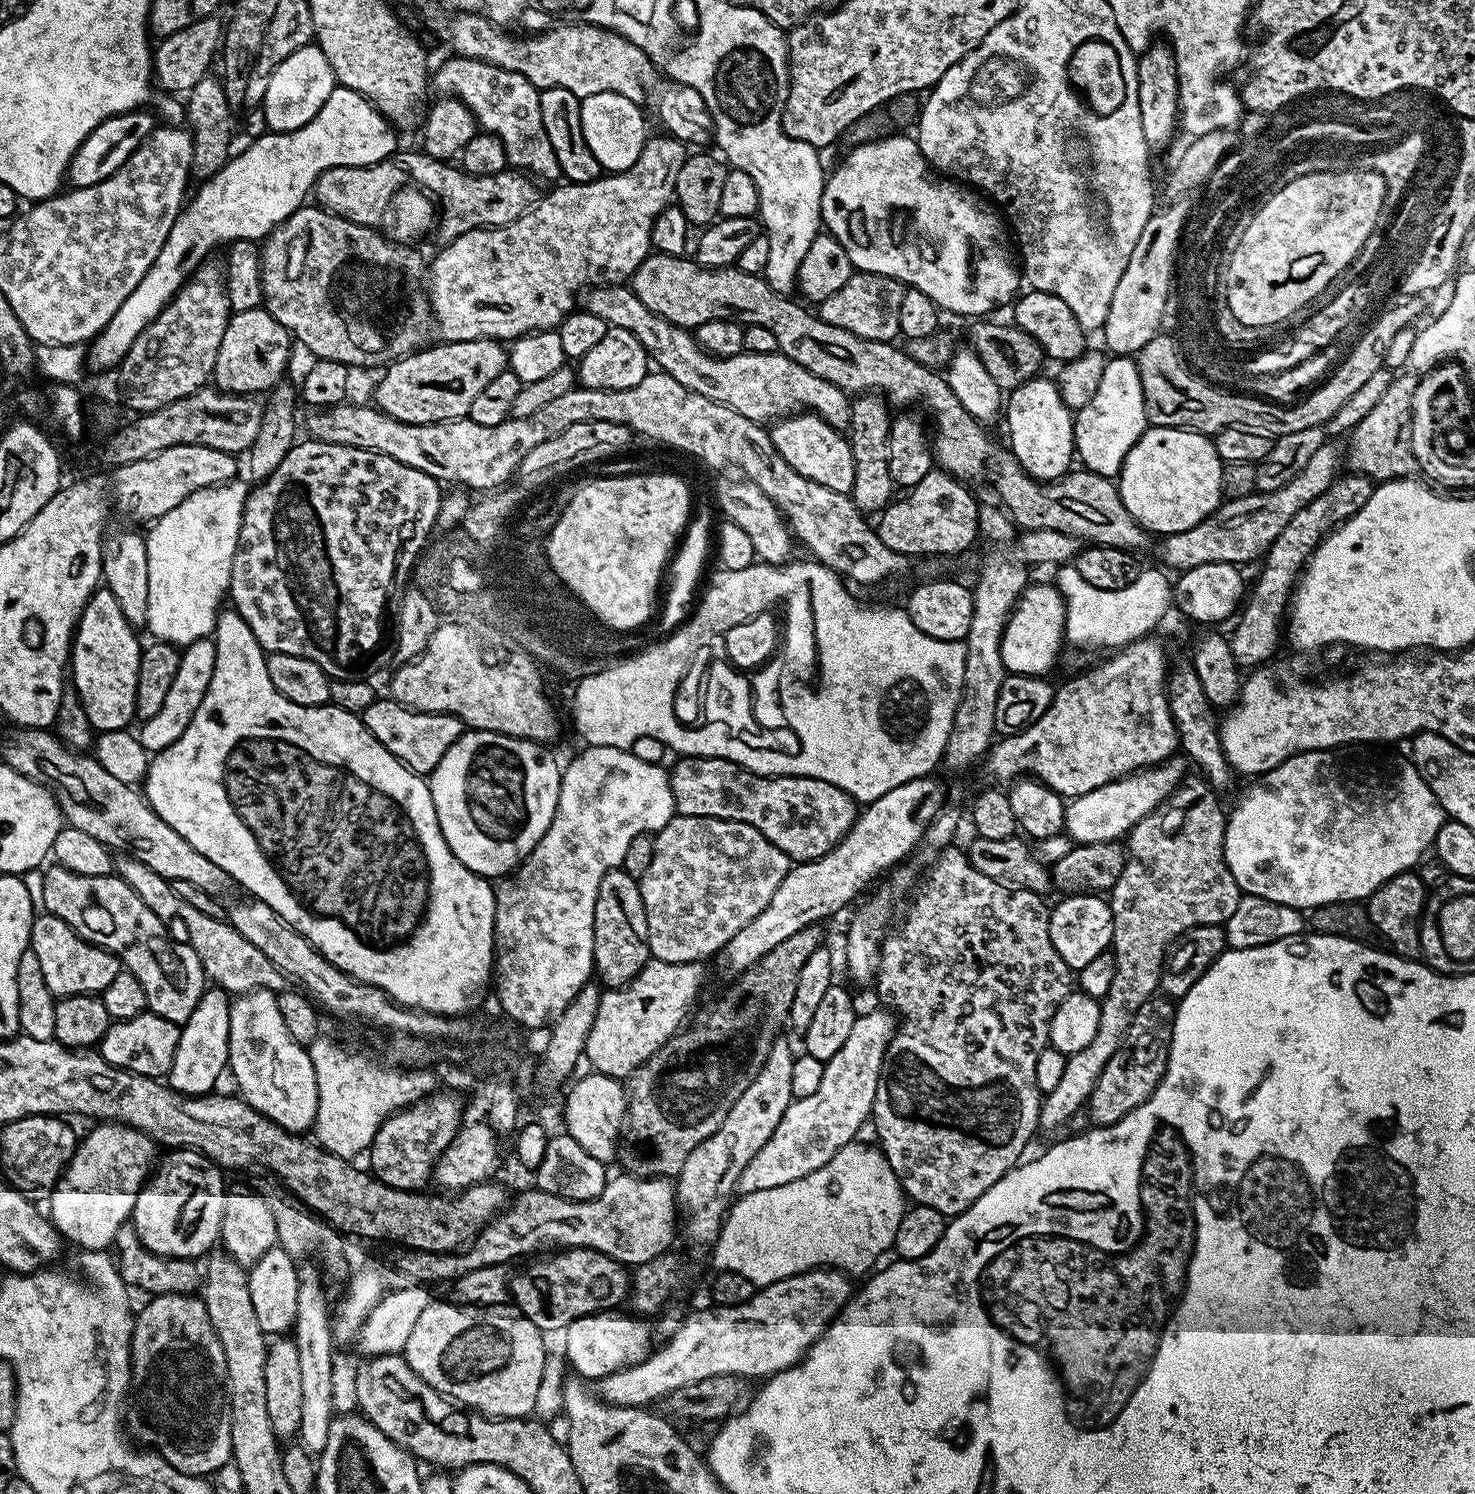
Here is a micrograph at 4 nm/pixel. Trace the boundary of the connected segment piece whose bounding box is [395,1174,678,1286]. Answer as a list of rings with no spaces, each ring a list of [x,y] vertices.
[[[629,1174],[613,1175],[608,1185],[589,1200],[567,1200],[558,1198],[554,1194],[546,1194],[539,1190],[524,1192],[520,1197],[513,1199],[491,1220],[476,1236],[466,1250],[459,1254],[450,1252],[422,1252],[413,1251],[412,1256],[404,1256],[396,1264],[396,1284],[400,1286],[409,1283],[408,1276],[412,1276],[411,1283],[416,1286],[431,1285],[431,1280],[455,1281],[457,1277],[467,1272],[478,1270],[480,1267],[490,1267],[495,1264],[507,1265],[515,1256],[524,1256],[543,1244],[561,1244],[561,1249],[592,1248],[595,1252],[606,1254],[625,1266],[635,1266],[650,1262],[656,1256],[661,1256],[673,1247],[672,1239],[678,1236],[678,1205],[676,1203],[676,1190],[671,1179],[644,1179]]]

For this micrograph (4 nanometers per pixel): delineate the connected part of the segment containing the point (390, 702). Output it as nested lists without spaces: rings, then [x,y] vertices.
[[[377,698],[364,711],[362,719],[373,738],[417,774],[431,774],[438,762],[442,762],[446,750],[450,750],[450,746],[454,746],[456,739],[466,731],[463,722],[448,712],[416,712],[391,698]]]

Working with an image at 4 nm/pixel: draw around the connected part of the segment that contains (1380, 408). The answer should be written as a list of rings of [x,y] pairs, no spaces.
[[[1408,370],[1397,375],[1386,388],[1386,394],[1378,398],[1378,406],[1358,422],[1346,444],[1346,464],[1353,473],[1368,476],[1373,482],[1402,480],[1417,475],[1414,446],[1412,445],[1412,407],[1414,390],[1418,390],[1420,376]]]

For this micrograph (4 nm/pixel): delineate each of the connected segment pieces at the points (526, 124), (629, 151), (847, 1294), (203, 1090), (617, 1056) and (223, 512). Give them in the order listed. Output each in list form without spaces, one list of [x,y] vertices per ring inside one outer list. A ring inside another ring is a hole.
[[[453,55],[440,69],[434,72],[434,88],[440,94],[461,100],[471,108],[479,127],[485,132],[494,132],[506,150],[506,158],[513,169],[531,174],[541,181],[552,180],[561,175],[558,158],[554,158],[554,146],[546,138],[546,126],[542,126],[540,109],[541,89],[535,88],[522,74],[486,61]]]
[[[602,91],[580,101],[583,137],[600,166],[612,174],[628,171],[641,156],[648,139],[644,116],[632,99],[627,93]]]
[[[812,1269],[788,1279],[765,1284],[759,1287],[750,1300],[732,1306],[709,1306],[696,1312],[689,1311],[678,1330],[667,1339],[665,1348],[650,1352],[648,1359],[632,1368],[624,1368],[609,1376],[595,1381],[594,1395],[597,1400],[623,1408],[639,1408],[658,1402],[672,1393],[693,1382],[717,1374],[742,1376],[748,1380],[767,1378],[784,1369],[792,1368],[804,1359],[805,1353],[821,1334],[824,1333],[833,1318],[845,1307],[854,1294],[851,1279],[839,1269]]]
[[[223,988],[205,989],[194,1013],[181,1025],[178,1049],[166,1080],[169,1087],[185,1096],[209,1095],[222,1072],[227,1069],[231,997]]]
[[[649,959],[647,966],[645,966],[630,983],[624,985],[622,988],[610,988],[601,991],[600,1001],[598,1002],[598,1014],[594,1017],[594,1026],[590,1026],[590,1034],[586,1038],[586,1046],[584,1047],[583,1054],[583,1059],[585,1061],[589,1060],[589,1062],[592,1063],[592,1065],[590,1065],[591,1071],[600,1072],[603,1076],[627,1078],[632,1072],[638,1070],[668,1039],[681,1030],[682,1025],[685,1023],[684,1015],[687,1014],[688,1007],[692,1004],[692,999],[700,992],[700,983],[704,980],[704,967],[705,965],[700,962],[694,964],[667,964],[661,960]]]
[[[237,478],[228,484],[203,488],[186,498],[174,510],[162,514],[146,532],[146,554],[150,562],[150,610],[149,633],[168,644],[187,646],[199,640],[209,639],[216,631],[216,618],[222,611],[220,599],[225,599],[232,577],[232,559],[238,546],[238,534],[242,526],[242,514],[248,501],[249,485]]]

